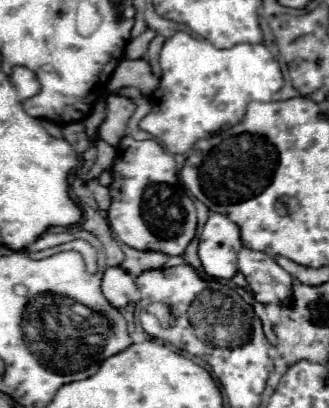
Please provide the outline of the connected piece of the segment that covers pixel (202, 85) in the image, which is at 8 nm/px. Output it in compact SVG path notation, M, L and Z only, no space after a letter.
M176 32L166 40L160 52L160 68L160 86L150 96L152 110L142 118L140 128L158 138L170 154L188 154L196 140L238 124L252 100L270 102L284 86L280 64L264 44L244 42L220 50L188 32Z

